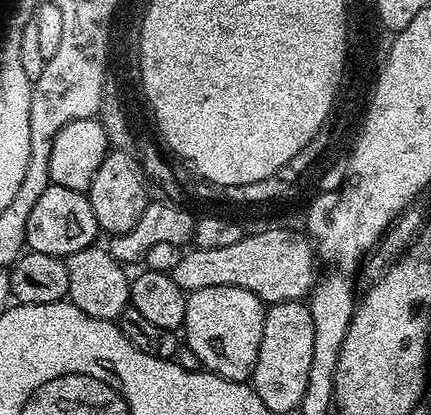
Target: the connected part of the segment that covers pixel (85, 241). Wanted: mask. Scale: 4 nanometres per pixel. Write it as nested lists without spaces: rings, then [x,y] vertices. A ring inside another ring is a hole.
[[[52,184],[42,193],[41,199],[37,199],[37,204],[33,206],[33,212],[25,223],[25,245],[32,253],[65,259],[85,247],[96,244],[98,237],[95,236],[100,236],[100,233],[97,215],[93,215],[93,207],[87,194]]]

